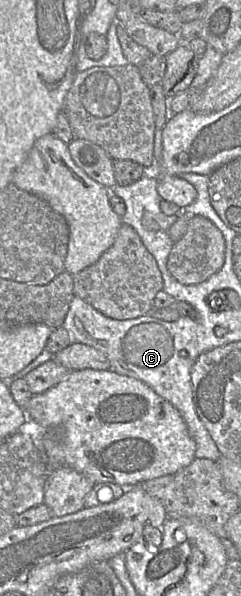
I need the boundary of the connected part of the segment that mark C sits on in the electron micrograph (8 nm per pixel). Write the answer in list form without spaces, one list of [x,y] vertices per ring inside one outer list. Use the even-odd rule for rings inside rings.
[[[74,296],[62,327],[71,335],[72,343],[86,344],[103,353],[109,360],[110,370],[142,381],[171,403],[195,441],[195,458],[218,461],[222,455],[195,410],[191,368],[201,354],[225,343],[214,331],[215,322],[212,319],[219,316],[216,313],[209,315],[193,301],[184,302],[193,307],[195,318],[180,316],[176,321],[164,321],[145,314],[137,318],[117,320],[106,317],[80,297]],[[181,350],[188,352],[187,357],[181,357]]]

